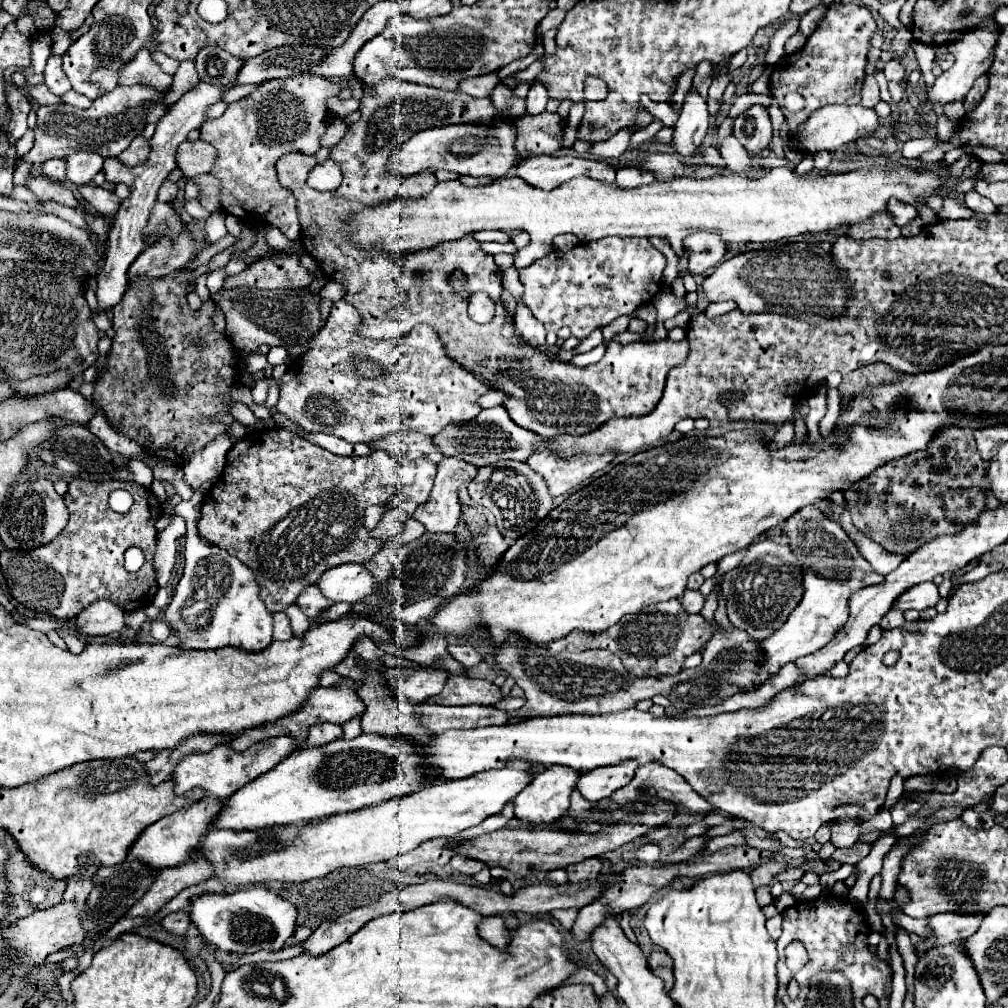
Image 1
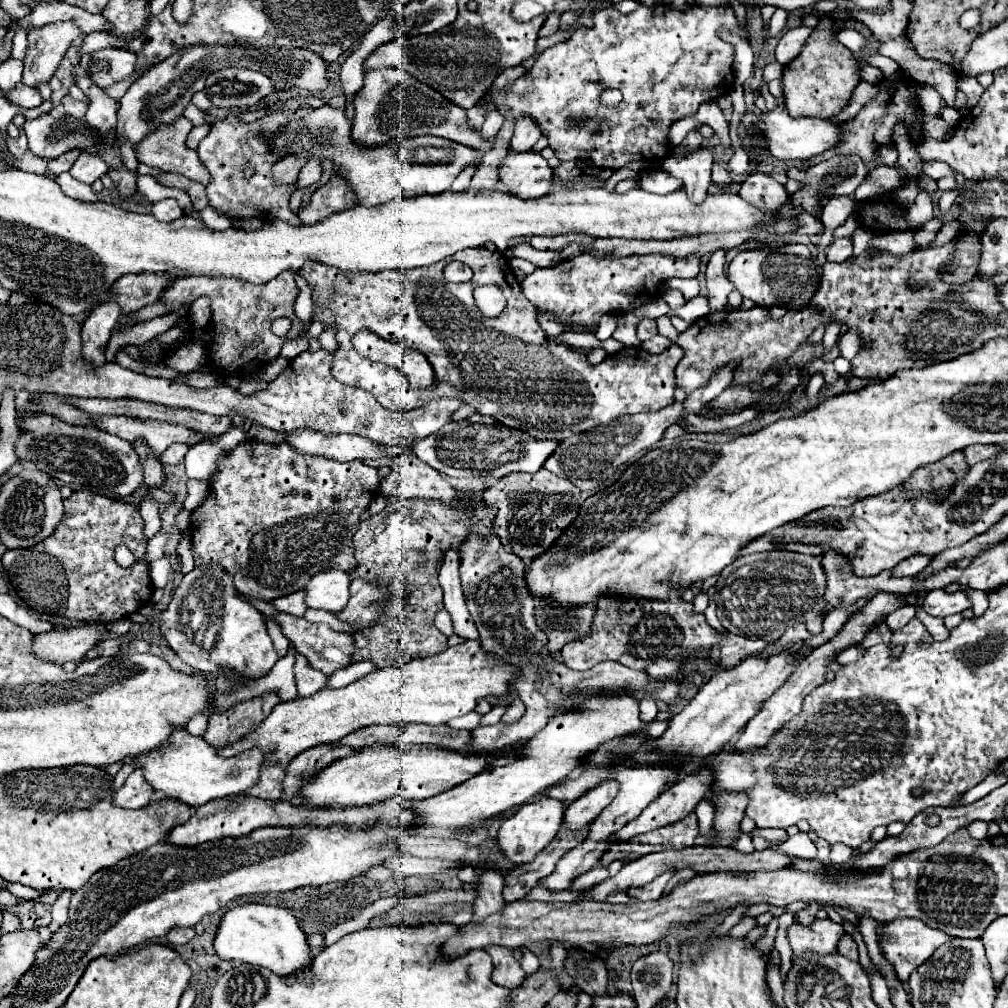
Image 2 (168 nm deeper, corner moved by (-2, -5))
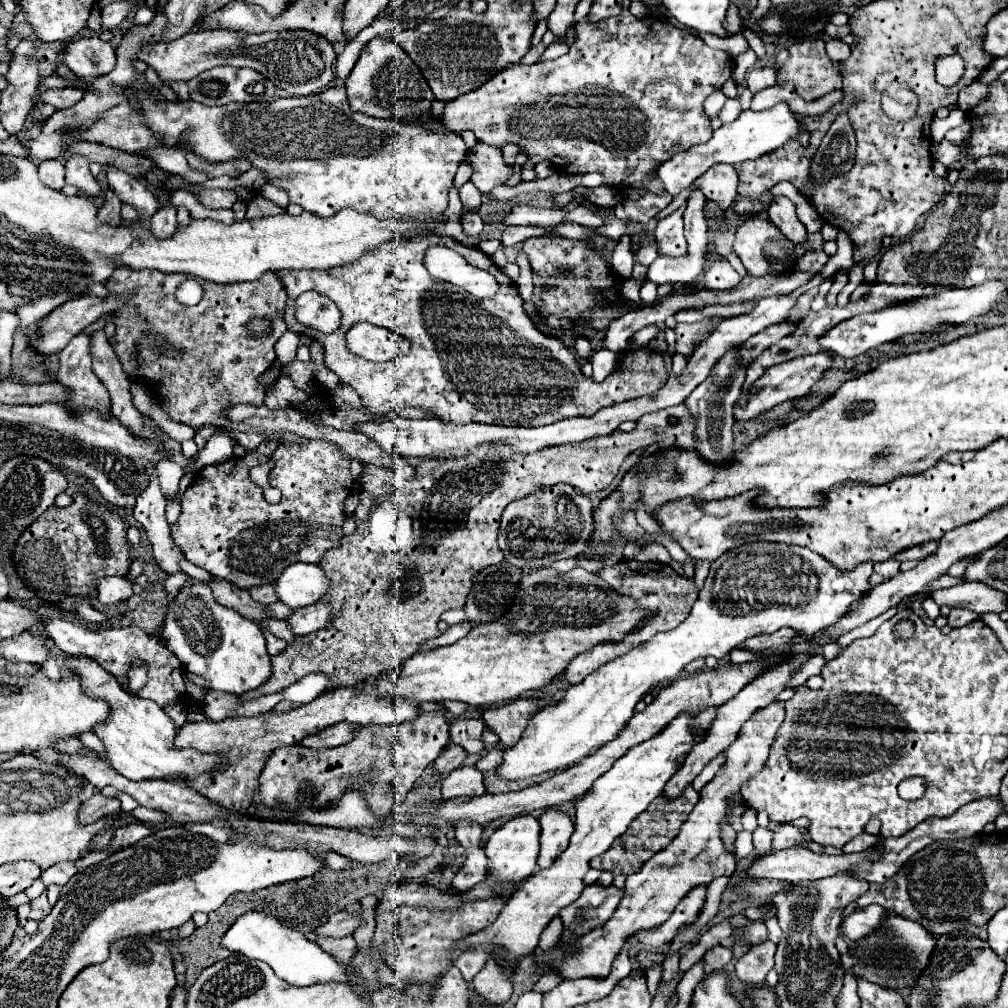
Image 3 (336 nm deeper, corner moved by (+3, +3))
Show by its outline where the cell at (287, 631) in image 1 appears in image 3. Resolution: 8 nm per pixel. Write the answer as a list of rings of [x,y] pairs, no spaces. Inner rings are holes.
[[[263,630],[263,634],[265,634],[265,640],[267,640],[267,652],[269,652],[271,656],[281,654],[281,652],[287,648],[287,642],[285,642],[285,640],[281,640],[281,638],[277,638],[273,632]]]

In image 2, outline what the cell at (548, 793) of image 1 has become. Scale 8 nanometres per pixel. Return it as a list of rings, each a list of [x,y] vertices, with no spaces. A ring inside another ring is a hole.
[[[540,798],[536,802],[530,804],[522,804],[520,810],[506,818],[498,830],[498,846],[504,854],[504,858],[514,864],[514,866],[522,866],[522,864],[530,864],[538,852],[542,852],[550,840],[556,836],[560,824],[562,824],[562,814],[564,814],[566,804],[558,802],[558,800],[550,800],[550,798]]]

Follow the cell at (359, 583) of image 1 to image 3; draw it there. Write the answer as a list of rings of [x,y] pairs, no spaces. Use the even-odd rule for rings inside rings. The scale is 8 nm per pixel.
[[[291,564],[285,568],[281,578],[277,580],[277,596],[283,604],[291,608],[303,608],[319,602],[327,590],[331,580],[325,576],[319,564]]]

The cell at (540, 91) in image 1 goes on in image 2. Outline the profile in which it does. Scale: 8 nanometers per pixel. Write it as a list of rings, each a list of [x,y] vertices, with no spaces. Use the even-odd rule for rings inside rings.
[[[522,116],[516,122],[516,130],[510,146],[514,148],[514,152],[528,152],[538,142],[538,138],[540,138],[538,124],[530,116]]]

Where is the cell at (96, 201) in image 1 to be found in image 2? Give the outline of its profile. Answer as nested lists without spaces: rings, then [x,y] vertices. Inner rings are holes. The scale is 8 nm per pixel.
[[[64,172],[62,176],[54,176],[54,180],[58,182],[58,186],[62,188],[62,192],[74,200],[82,200],[82,202],[96,202],[98,196],[92,192],[90,186],[74,180],[68,172]]]

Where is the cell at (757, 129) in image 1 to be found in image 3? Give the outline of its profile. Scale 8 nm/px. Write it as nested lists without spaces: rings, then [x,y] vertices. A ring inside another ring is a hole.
[[[773,196],[767,214],[771,222],[793,242],[801,242],[807,234],[805,226],[795,216],[795,204],[785,196]]]

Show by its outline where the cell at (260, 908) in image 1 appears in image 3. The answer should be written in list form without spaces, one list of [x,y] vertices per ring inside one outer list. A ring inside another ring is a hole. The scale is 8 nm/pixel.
[[[245,912],[241,914],[233,926],[225,932],[221,946],[231,952],[245,954],[247,958],[261,960],[273,968],[273,972],[293,986],[309,986],[319,982],[345,982],[347,974],[341,964],[327,952],[323,952],[315,942],[305,938],[299,930],[287,928],[277,916],[267,912]]]

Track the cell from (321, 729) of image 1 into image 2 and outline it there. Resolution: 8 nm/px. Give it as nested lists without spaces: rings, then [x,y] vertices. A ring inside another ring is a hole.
[[[322,744],[298,754],[286,768],[286,776],[282,780],[282,800],[298,796],[298,788],[302,788],[302,780],[306,780],[306,776],[314,776],[314,772],[320,772],[326,764],[332,764],[342,756],[350,756],[350,752],[352,748],[346,746],[338,748],[334,744]]]

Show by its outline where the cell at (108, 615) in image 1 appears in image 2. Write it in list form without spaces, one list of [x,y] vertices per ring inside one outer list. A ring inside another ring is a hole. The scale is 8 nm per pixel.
[[[90,622],[82,628],[68,628],[68,630],[54,630],[48,634],[34,636],[32,652],[38,660],[64,664],[64,662],[78,662],[96,642],[106,634],[104,626],[98,622]]]

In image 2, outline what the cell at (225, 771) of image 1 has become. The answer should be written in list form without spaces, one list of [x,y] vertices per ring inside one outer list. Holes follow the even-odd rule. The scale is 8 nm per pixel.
[[[176,728],[174,736],[162,748],[154,748],[134,758],[134,766],[144,772],[146,782],[154,790],[162,790],[168,798],[180,800],[188,806],[202,806],[216,798],[230,798],[244,794],[260,776],[264,754],[262,750],[246,750],[234,758],[220,758],[202,738],[188,734],[186,728]]]

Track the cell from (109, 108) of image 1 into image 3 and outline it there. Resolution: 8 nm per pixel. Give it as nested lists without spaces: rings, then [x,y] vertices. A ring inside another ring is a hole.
[[[203,30],[203,32],[187,32],[185,36],[173,42],[161,42],[153,48],[145,48],[141,52],[141,60],[147,66],[153,66],[159,80],[163,82],[189,82],[201,72],[213,66],[247,66],[261,72],[267,80],[271,80],[277,88],[289,92],[291,96],[309,96],[329,88],[333,78],[335,52],[327,40],[313,36],[313,32],[305,30],[285,30],[285,32],[263,32],[263,34],[247,34],[247,32],[231,32],[231,30]]]

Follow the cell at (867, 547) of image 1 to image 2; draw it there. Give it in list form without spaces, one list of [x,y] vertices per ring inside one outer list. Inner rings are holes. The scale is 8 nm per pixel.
[[[922,554],[910,556],[910,558],[902,560],[902,564],[894,566],[892,572],[894,572],[894,576],[914,576],[914,574],[920,574],[930,564],[932,558],[934,556],[922,556]]]

